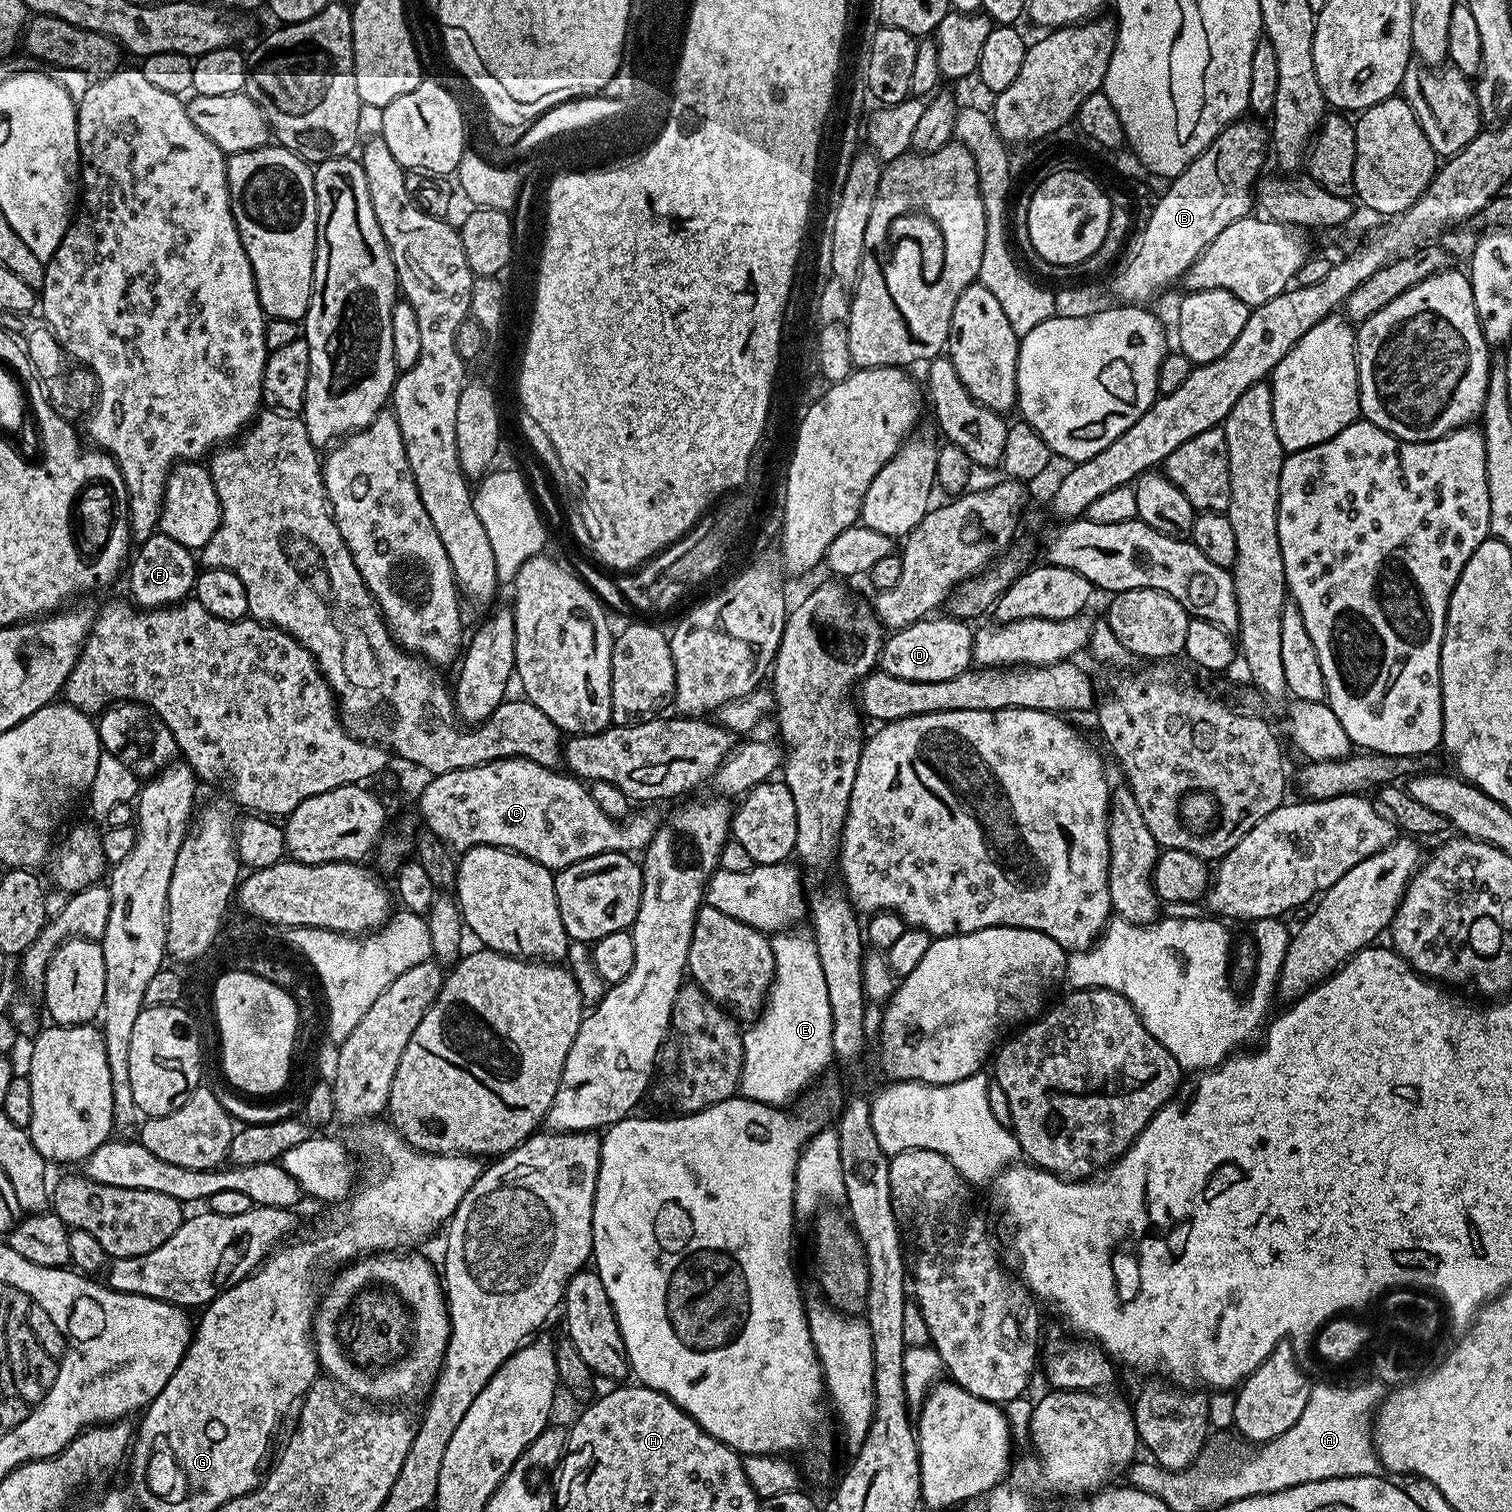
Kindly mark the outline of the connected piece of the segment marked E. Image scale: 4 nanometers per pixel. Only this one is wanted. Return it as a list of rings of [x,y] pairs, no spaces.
[[[789,930],[771,937],[776,959],[772,987],[768,989],[763,1012],[742,1032],[744,1061],[738,1092],[747,1100],[777,1106],[791,1105],[805,1089],[821,1079],[819,1076],[834,1060],[826,974],[822,972],[822,962],[818,962],[816,941],[807,931],[800,931]]]

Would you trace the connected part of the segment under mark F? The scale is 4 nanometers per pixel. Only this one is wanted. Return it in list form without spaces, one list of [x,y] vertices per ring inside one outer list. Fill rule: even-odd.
[[[159,530],[150,538],[139,541],[138,547],[140,549],[137,552],[135,549],[127,569],[128,592],[132,595],[131,603],[137,609],[167,608],[193,595],[198,575],[198,560],[193,549],[182,546],[182,542],[174,542],[174,538]]]

